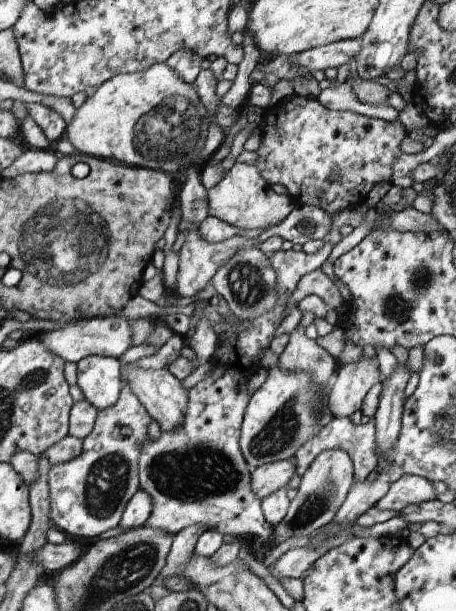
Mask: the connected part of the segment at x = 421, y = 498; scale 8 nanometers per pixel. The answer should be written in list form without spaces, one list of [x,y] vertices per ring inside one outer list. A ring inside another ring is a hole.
[[[408,474],[400,476],[399,480],[389,484],[389,490],[375,507],[378,510],[400,512],[410,504],[422,504],[428,500],[435,500],[434,486],[426,478]]]

